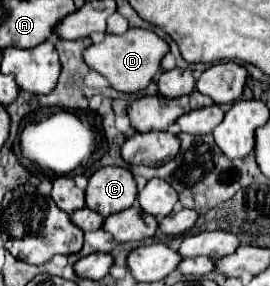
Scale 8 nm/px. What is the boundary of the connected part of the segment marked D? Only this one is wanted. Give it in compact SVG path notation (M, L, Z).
M129 28L125 34L119 36L105 34L105 38L99 44L91 44L83 52L83 56L89 68L103 74L115 90L125 94L135 94L135 92L143 92L151 84L153 76L161 70L161 60L167 52L169 52L169 44L155 32L145 28Z

